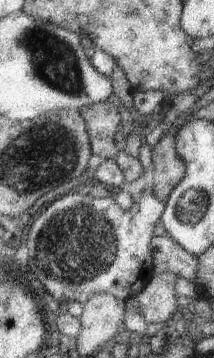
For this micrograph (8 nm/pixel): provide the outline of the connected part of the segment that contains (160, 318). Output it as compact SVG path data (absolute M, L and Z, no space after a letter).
M172 272L153 275L150 282L135 296L138 310L147 324L168 322L177 311L175 286L178 278Z

